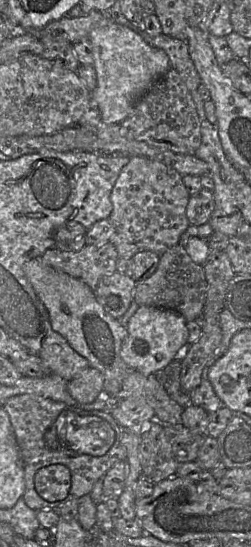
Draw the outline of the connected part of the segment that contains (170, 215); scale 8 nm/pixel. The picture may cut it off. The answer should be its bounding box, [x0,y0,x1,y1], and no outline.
[109,156,190,255]

